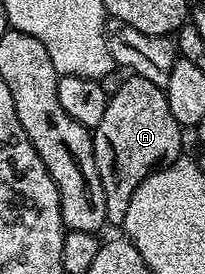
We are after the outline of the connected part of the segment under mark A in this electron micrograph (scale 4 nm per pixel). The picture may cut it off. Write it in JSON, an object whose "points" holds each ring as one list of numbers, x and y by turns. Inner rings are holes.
{"points":[[131,75,106,101,104,118,92,129,94,138,94,169,100,174,107,225,120,226,128,214,128,202,136,194,136,186,157,168,164,168,183,155,183,125,172,118,165,91,148,78]]}

